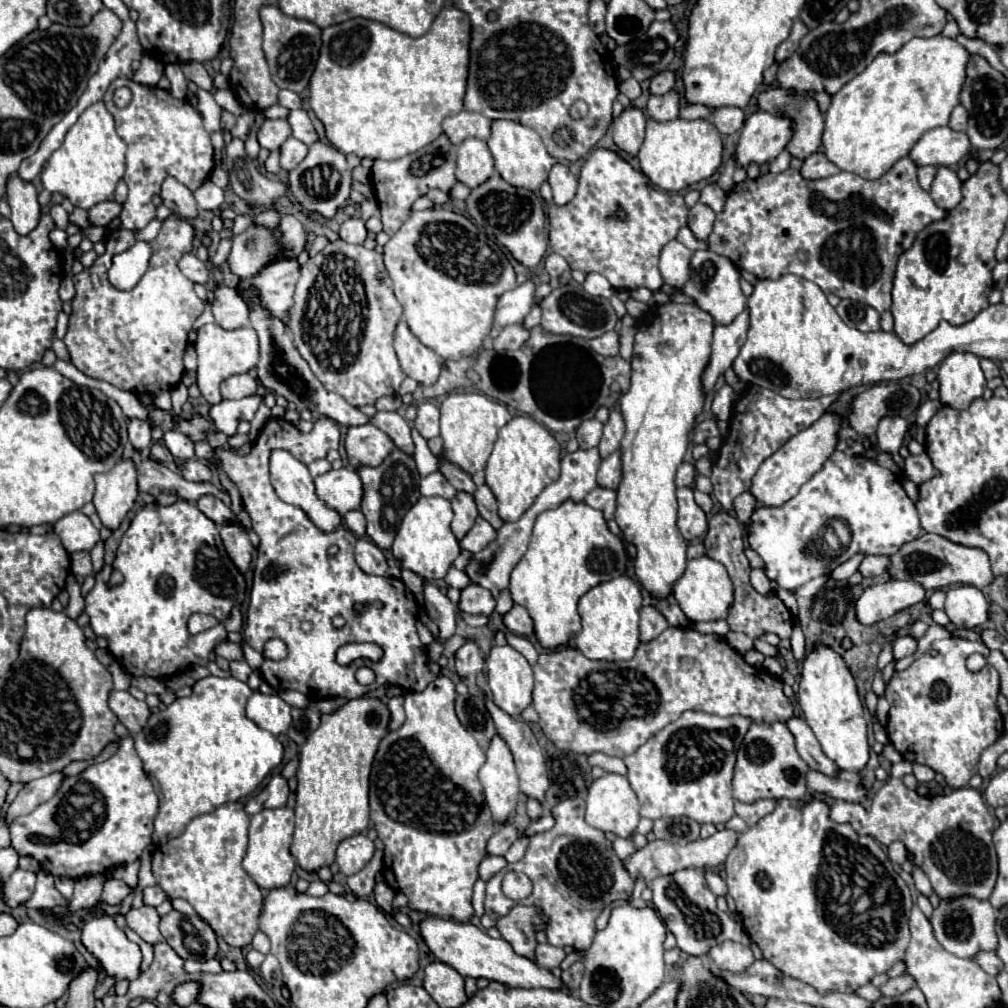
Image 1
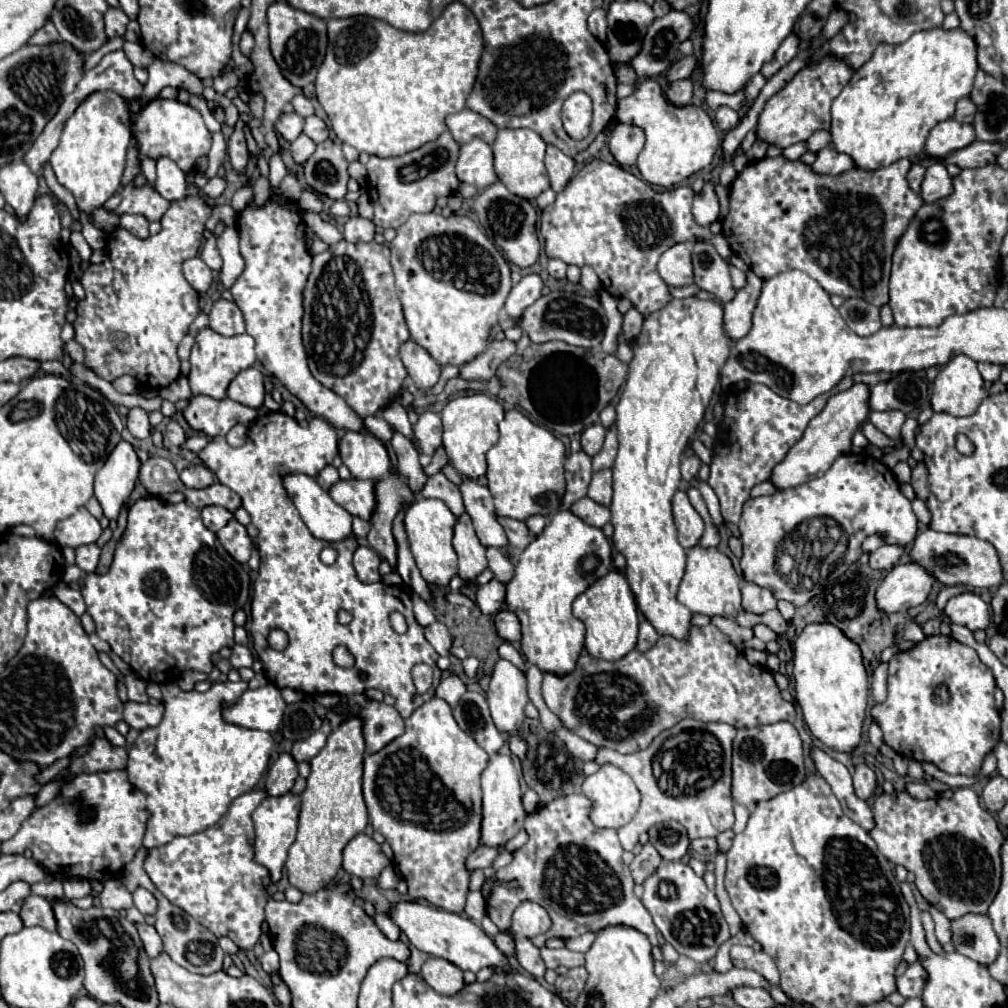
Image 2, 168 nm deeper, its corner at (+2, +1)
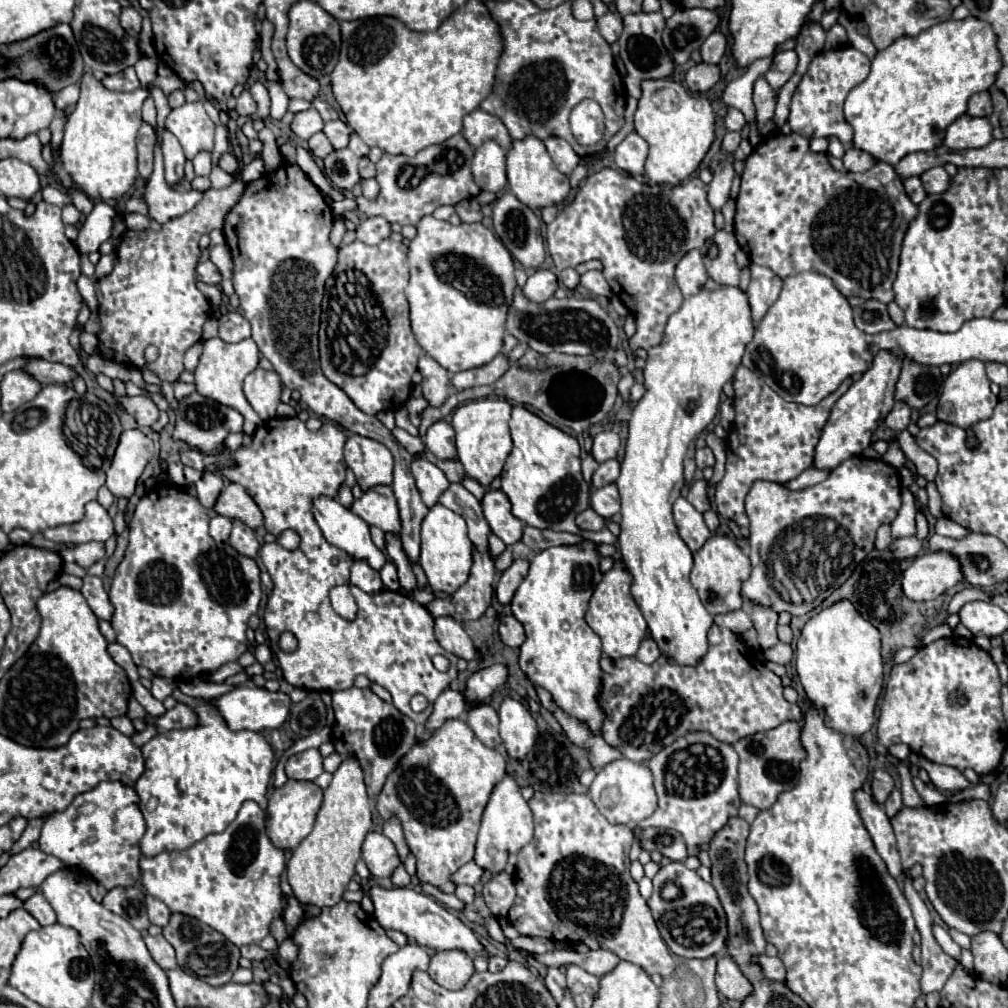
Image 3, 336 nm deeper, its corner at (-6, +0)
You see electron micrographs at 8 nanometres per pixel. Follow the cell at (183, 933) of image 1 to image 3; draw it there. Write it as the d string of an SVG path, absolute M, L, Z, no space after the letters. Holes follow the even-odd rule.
M172 913L170 923L164 927L164 937L166 941L176 949L176 957L178 957L178 965L200 977L202 981L210 983L210 985L224 985L230 981L232 973L238 969L238 959L240 959L240 951L236 945L232 945L222 933L216 933L212 927L204 925L202 921L182 915L182 913Z

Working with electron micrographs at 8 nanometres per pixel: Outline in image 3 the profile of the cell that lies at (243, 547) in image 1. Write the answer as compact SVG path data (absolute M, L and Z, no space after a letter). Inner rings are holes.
M234 521L234 527L232 527L228 543L240 555L246 555L246 557L252 557L252 559L258 555L258 549L260 549L260 543L256 541L254 531L250 527L246 527L242 521Z

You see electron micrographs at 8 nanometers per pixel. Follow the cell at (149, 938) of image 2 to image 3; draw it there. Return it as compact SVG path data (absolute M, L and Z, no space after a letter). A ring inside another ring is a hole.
M146 935L146 937L144 937L144 943L146 943L150 955L154 957L154 961L156 961L162 969L168 971L168 969L174 969L174 967L176 967L176 953L174 953L172 945L170 945L162 935L156 935L156 937Z

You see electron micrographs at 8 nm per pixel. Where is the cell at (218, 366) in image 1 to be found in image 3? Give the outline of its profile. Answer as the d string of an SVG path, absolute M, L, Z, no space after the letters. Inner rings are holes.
M218 337L204 341L204 351L200 355L200 363L194 371L196 375L196 391L204 397L210 397L214 401L220 401L222 405L234 407L236 411L240 411L244 415L244 433L252 435L256 431L256 425L260 425L260 417L254 413L254 409L250 407L250 403L246 401L244 393L242 393L242 381L248 373L252 373L258 367L260 361L260 351L256 347L256 343L252 339L244 339L240 343L226 343Z

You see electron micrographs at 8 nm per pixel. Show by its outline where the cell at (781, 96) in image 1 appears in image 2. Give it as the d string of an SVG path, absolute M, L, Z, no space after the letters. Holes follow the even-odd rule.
M814 132L810 138L808 138L808 150L810 152L818 152L822 148L826 148L830 144L830 132Z

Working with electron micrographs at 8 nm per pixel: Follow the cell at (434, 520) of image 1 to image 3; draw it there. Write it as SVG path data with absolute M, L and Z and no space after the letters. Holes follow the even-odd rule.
M436 503L430 507L428 515L422 521L422 553L420 553L420 565L428 577L428 583L432 591L440 591L446 595L452 595L456 589L460 589L470 573L472 565L472 541L468 539L464 519L446 509L444 505Z

